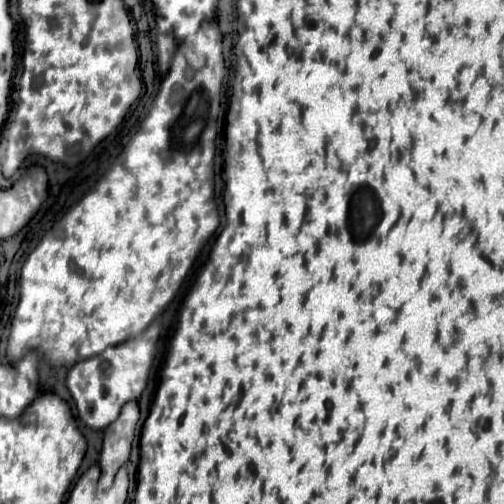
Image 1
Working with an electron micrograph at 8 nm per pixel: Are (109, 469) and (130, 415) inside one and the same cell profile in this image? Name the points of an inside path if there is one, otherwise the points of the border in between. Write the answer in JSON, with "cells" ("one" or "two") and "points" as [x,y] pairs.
{"cells":"one","points":[[108,449]]}

